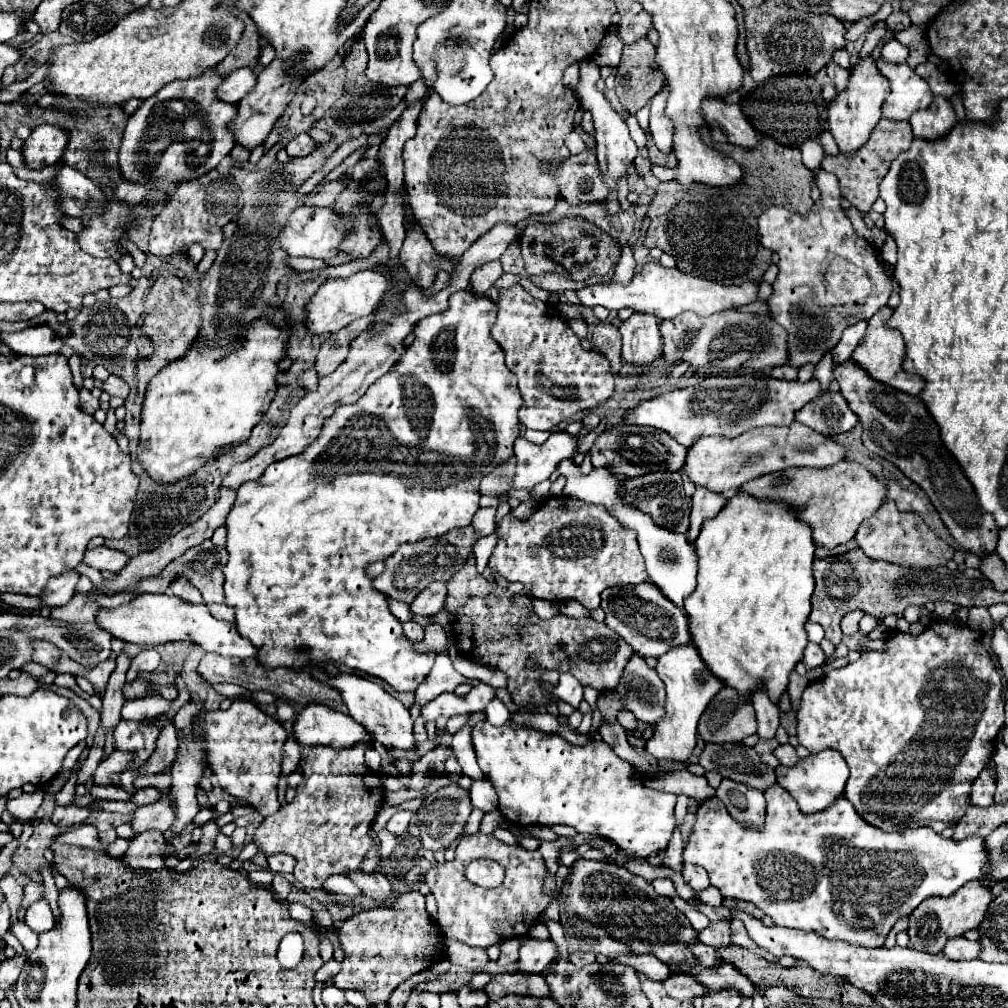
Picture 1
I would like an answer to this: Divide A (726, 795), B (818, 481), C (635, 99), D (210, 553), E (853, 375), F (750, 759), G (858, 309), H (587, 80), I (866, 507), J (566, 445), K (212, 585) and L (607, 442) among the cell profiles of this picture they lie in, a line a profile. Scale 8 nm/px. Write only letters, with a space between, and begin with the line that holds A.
A
B I
C
D K
E
F
G
H
J
L

